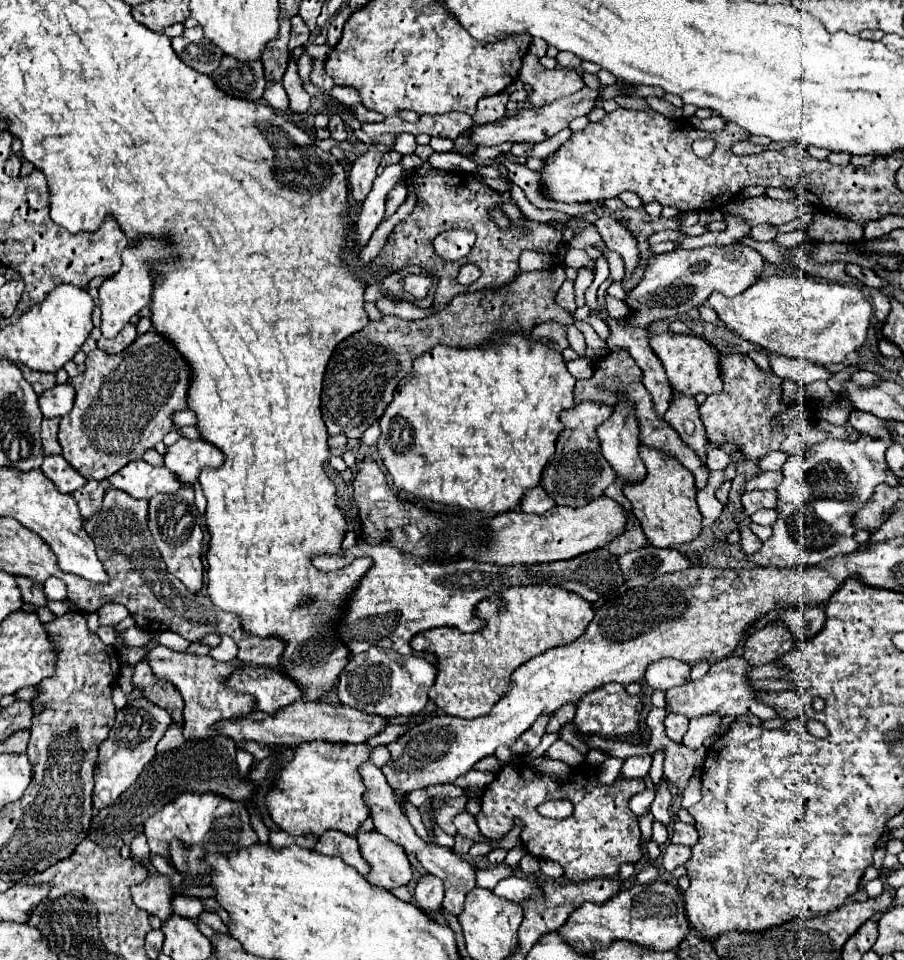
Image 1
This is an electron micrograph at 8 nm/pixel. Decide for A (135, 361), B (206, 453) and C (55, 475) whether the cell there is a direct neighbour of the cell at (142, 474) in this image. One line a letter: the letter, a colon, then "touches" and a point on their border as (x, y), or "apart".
A: touches (124, 467)
B: touches (177, 475)
C: apart

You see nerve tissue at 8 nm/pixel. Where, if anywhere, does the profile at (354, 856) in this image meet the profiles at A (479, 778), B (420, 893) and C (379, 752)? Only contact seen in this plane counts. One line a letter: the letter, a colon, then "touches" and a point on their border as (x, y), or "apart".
A: apart
B: apart
C: apart

